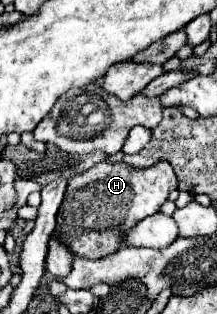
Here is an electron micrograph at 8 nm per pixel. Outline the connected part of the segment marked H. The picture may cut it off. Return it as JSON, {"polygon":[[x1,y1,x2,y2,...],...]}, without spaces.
{"polygon":[[100,162,68,182,54,238,58,238,74,258,98,260,110,256,126,244,126,234,140,220,160,210,176,186,176,174,168,162,158,162,144,170,136,170,124,162]]}

